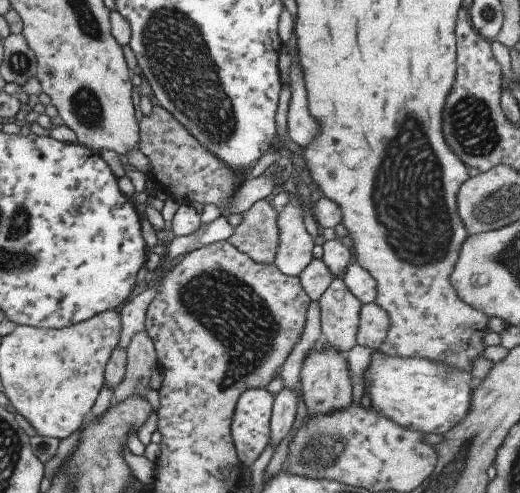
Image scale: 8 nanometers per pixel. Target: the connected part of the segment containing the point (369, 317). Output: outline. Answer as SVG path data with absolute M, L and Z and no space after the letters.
M376 303L362 304L355 337L356 344L378 350L386 338L388 327L390 327L390 317L382 307Z

